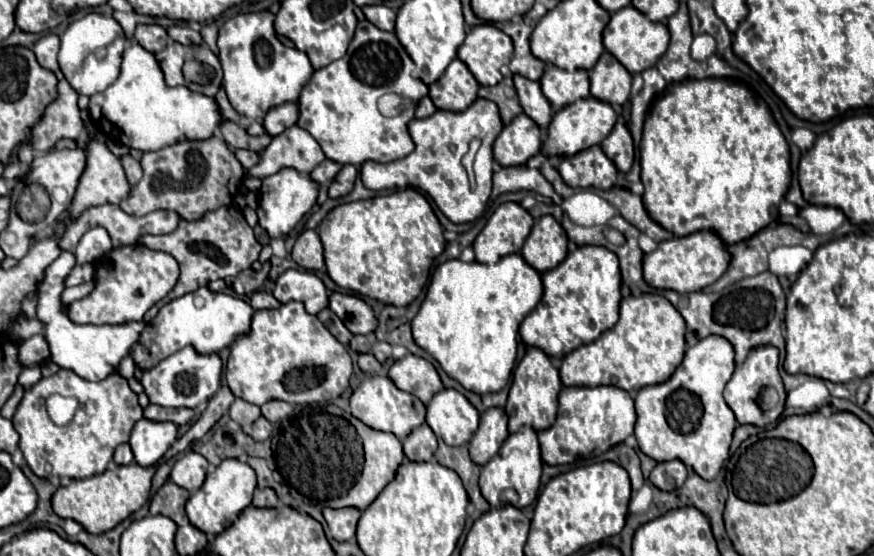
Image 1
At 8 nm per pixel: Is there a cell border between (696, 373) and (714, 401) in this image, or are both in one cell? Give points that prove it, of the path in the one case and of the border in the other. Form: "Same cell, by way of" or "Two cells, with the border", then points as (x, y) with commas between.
Same cell, by way of (707, 386)

